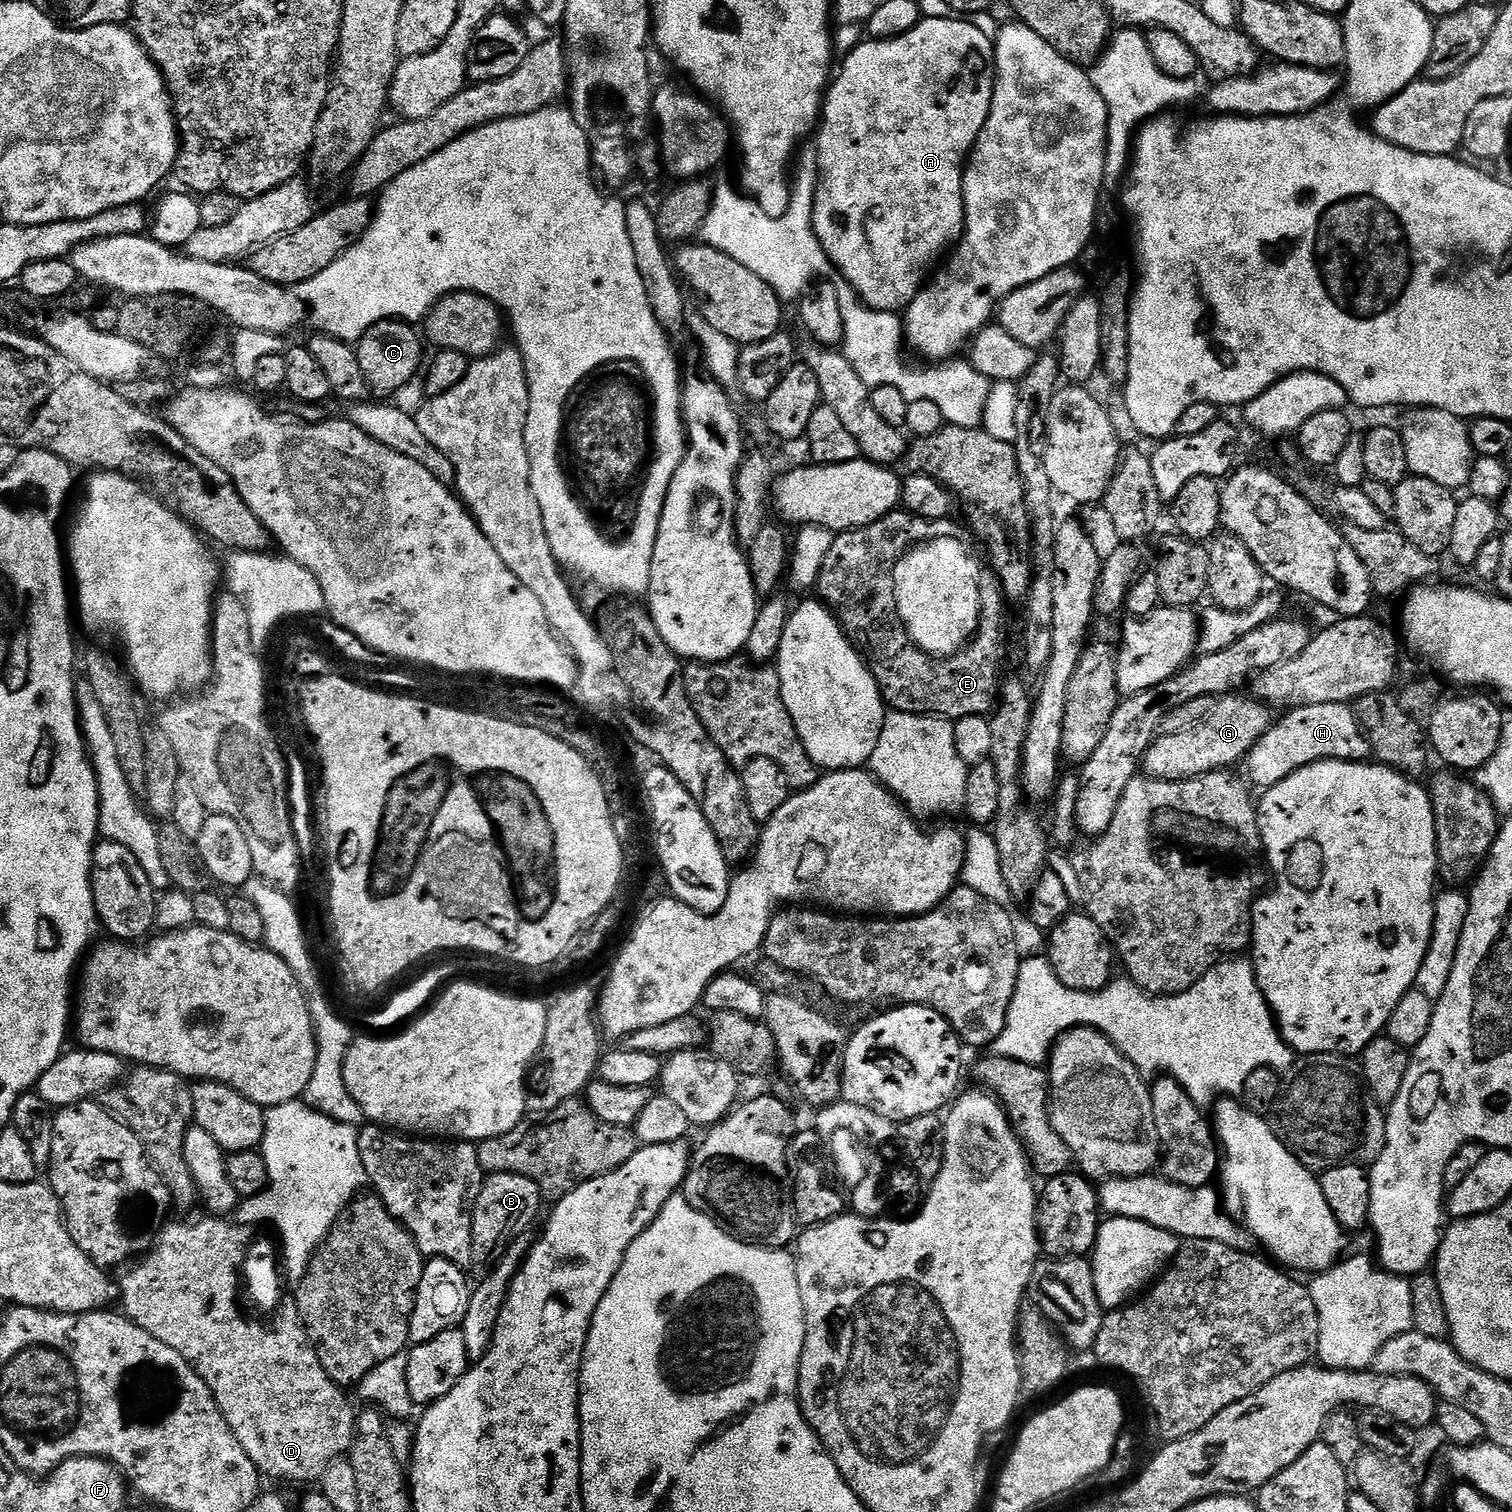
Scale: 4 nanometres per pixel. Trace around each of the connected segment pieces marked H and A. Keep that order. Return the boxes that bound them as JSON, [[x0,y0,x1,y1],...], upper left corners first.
[[1246,702,1372,790],[812,18,996,313]]

